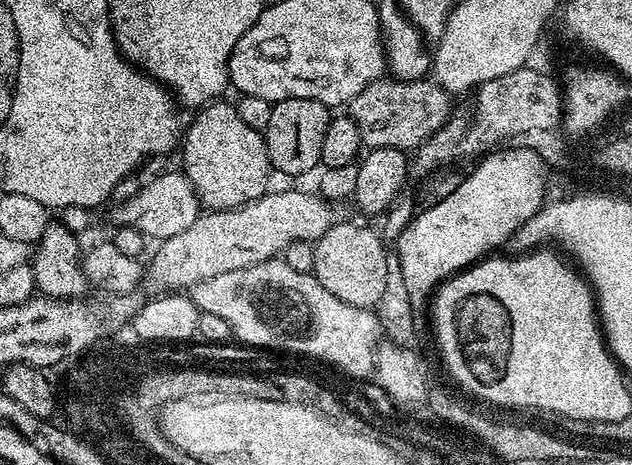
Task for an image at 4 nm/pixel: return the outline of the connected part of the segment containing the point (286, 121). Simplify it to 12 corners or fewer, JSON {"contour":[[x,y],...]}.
{"contour":[[314,99],[273,104],[268,163],[296,177],[320,165],[333,114]]}

